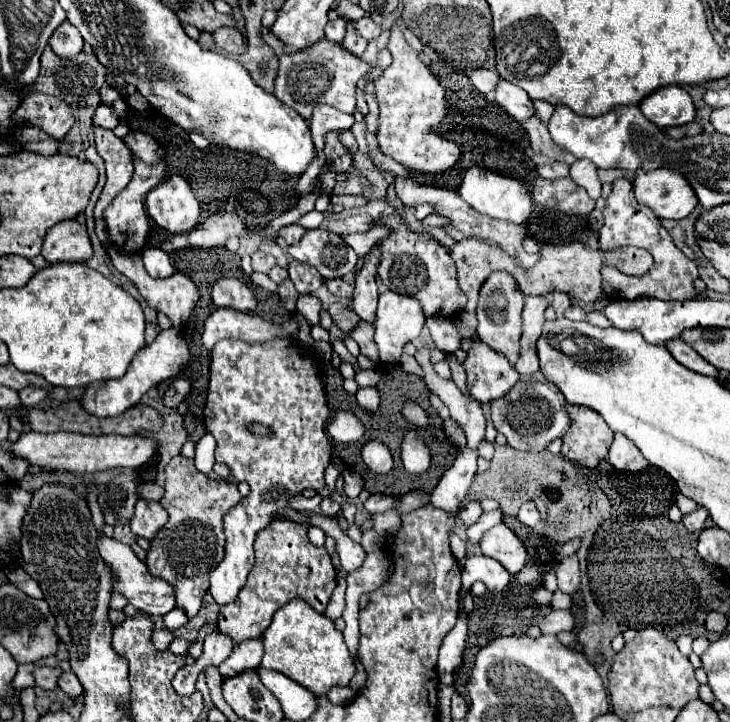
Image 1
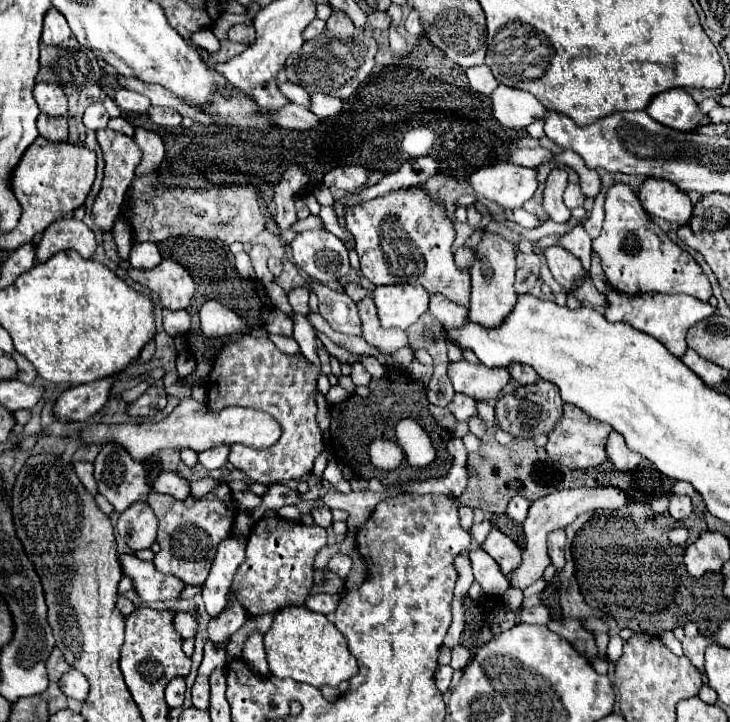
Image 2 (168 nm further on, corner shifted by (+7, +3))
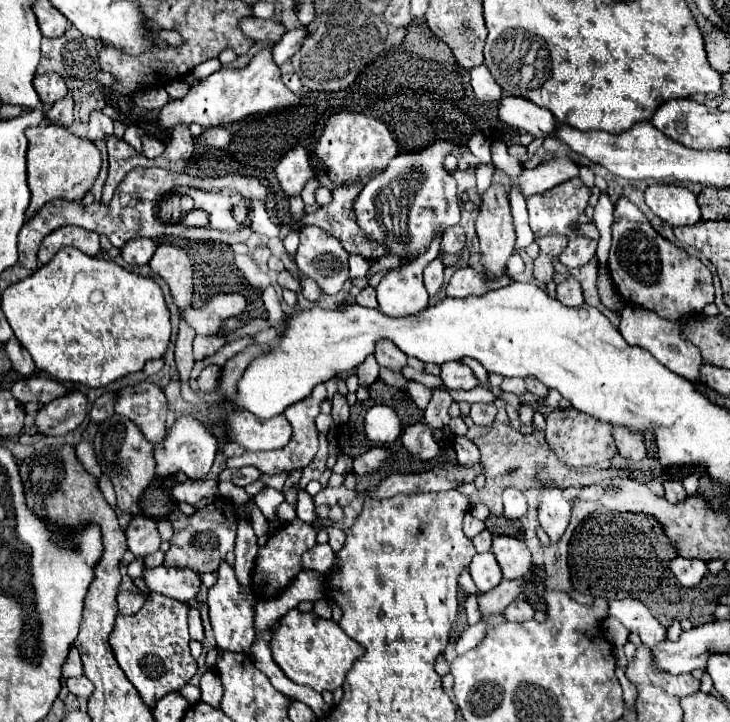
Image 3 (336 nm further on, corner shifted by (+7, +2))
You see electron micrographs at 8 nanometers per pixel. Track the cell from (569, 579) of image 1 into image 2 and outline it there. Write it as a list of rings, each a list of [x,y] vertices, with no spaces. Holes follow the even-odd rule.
[[[554,530],[548,534],[548,554],[550,554],[556,570],[560,570],[564,566],[564,540],[566,540],[564,530]]]

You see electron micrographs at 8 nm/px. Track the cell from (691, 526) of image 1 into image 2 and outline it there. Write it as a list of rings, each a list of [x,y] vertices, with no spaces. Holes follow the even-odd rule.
[[[670,496],[670,514],[676,520],[684,520],[692,514],[692,502],[688,496]]]

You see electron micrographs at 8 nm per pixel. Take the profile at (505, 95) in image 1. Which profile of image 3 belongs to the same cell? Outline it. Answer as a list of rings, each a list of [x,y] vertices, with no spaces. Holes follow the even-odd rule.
[[[504,95],[500,99],[498,119],[514,129],[528,131],[534,137],[546,135],[556,127],[554,115],[550,115],[550,111],[538,107],[536,103],[530,103],[530,99],[522,99],[514,95]]]

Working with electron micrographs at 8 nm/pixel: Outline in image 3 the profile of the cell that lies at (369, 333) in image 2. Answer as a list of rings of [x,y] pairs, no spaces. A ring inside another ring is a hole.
[[[380,339],[378,341],[378,351],[374,353],[376,361],[380,363],[380,367],[388,367],[392,371],[398,371],[406,365],[406,355],[402,355],[402,351],[398,351],[398,347],[394,347],[394,343],[390,343],[390,339]]]

